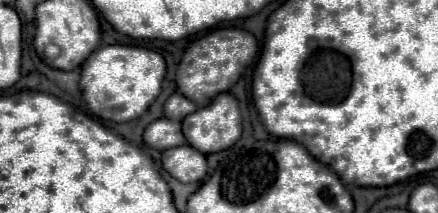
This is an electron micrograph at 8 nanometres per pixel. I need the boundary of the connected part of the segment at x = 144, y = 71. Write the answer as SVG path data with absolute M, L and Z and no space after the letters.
M110 44L102 46L82 64L80 88L82 98L88 108L102 120L112 122L130 122L148 112L152 102L162 90L162 80L166 76L166 60L162 54L142 48L142 46L124 46Z

